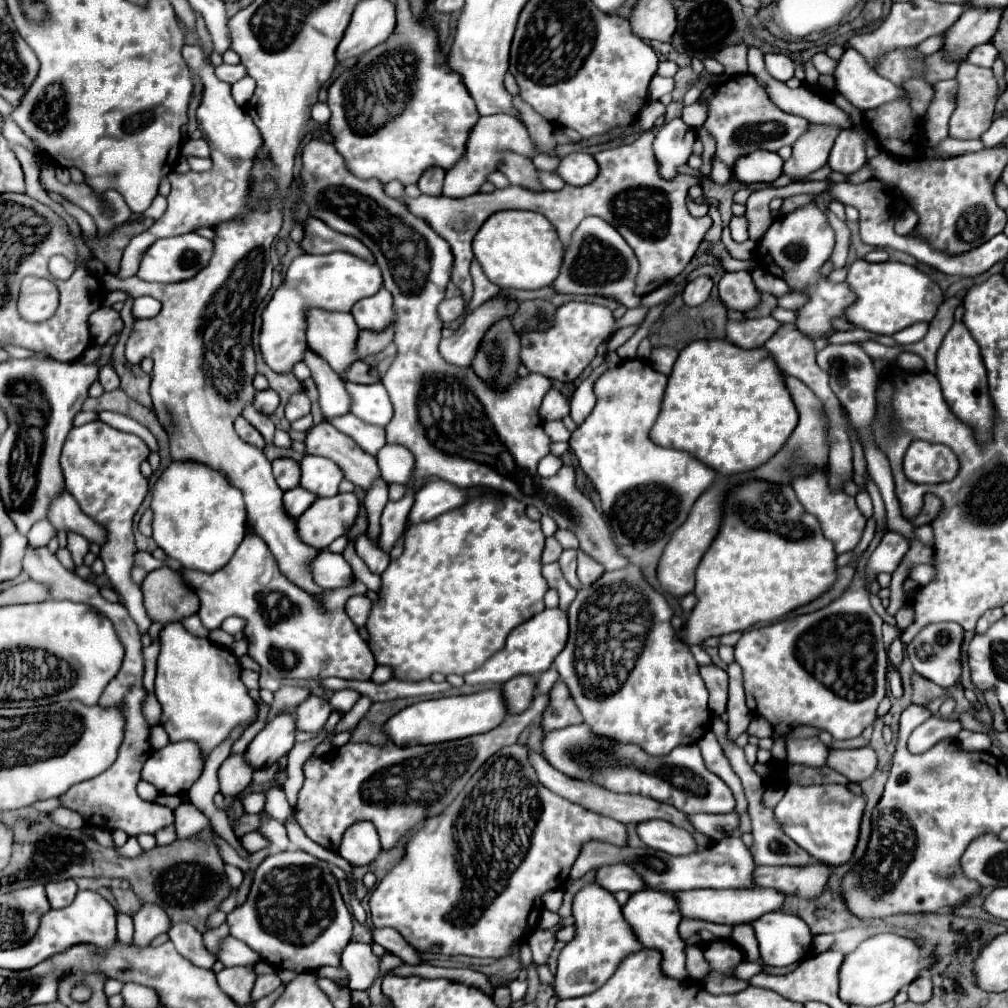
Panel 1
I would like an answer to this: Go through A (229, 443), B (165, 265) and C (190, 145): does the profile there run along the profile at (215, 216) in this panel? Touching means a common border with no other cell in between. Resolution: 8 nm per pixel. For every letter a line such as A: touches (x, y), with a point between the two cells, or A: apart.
A: touches (231, 219)
B: touches (155, 241)
C: touches (208, 146)

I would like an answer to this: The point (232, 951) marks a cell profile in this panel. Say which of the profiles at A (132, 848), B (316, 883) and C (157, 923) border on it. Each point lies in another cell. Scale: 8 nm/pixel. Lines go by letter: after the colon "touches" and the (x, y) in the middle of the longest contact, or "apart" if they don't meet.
A: apart
B: touches (246, 945)
C: apart

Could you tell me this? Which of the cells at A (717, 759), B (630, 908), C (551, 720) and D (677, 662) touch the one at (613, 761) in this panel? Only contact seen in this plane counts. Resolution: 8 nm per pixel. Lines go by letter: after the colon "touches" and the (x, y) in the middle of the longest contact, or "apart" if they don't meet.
A: touches (717, 775)
B: apart
C: touches (563, 727)
D: touches (636, 743)

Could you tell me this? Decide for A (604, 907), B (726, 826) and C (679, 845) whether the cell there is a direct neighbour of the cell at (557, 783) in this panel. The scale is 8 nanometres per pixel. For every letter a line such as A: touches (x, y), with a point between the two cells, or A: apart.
A: apart
B: touches (698, 831)
C: touches (673, 824)

